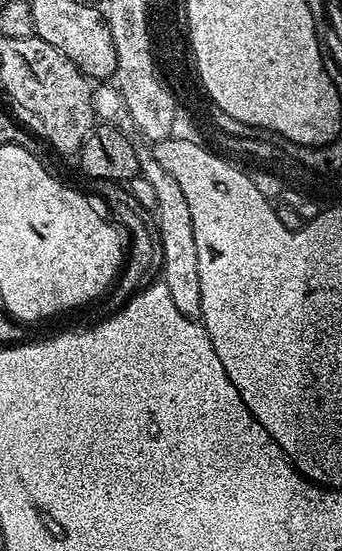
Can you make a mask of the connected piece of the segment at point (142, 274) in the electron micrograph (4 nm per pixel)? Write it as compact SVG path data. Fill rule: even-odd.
M99 179L92 184L93 191L109 206L108 214L123 228L124 234L129 234L127 243L127 258L123 263L123 270L108 296L110 308L120 309L125 306L126 302L133 298L139 291L144 291L150 283L154 282L160 276L161 262L163 261L163 249L161 248L161 238L157 232L156 218L135 197L129 192L128 186L113 183L110 179Z

